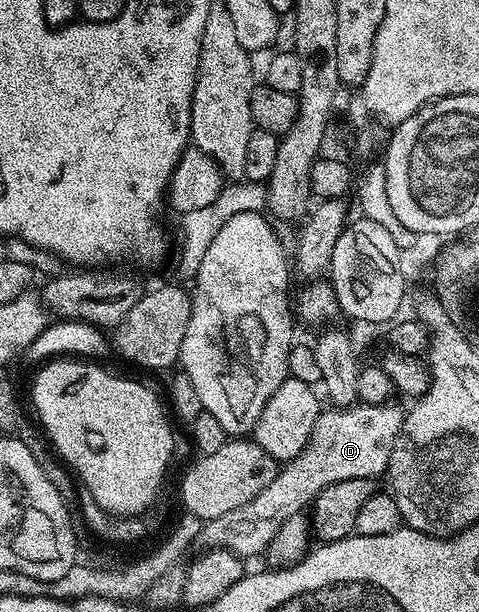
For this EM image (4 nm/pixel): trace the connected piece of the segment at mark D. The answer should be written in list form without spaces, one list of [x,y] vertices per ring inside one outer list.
[[[356,402],[351,405],[349,408],[336,408],[334,406],[328,407],[327,409],[320,411],[319,417],[317,418],[317,422],[313,428],[313,434],[309,438],[309,442],[305,446],[305,450],[300,454],[297,458],[284,463],[282,467],[279,469],[279,473],[275,475],[273,478],[273,482],[269,482],[269,486],[265,486],[265,490],[261,490],[261,494],[257,494],[257,498],[253,498],[253,502],[245,502],[245,506],[237,506],[237,510],[229,510],[229,514],[221,514],[221,518],[213,518],[212,520],[206,521],[203,526],[203,530],[201,533],[201,540],[204,545],[214,546],[216,548],[227,548],[230,552],[235,553],[236,556],[240,558],[248,558],[247,556],[255,556],[258,552],[261,554],[266,553],[268,548],[277,534],[278,530],[280,530],[281,526],[289,517],[293,515],[297,515],[304,511],[306,504],[307,507],[314,501],[315,497],[319,495],[321,490],[325,490],[330,484],[336,484],[337,482],[345,482],[349,478],[365,478],[366,480],[375,480],[376,478],[382,477],[384,473],[387,471],[387,467],[389,466],[389,458],[393,454],[393,446],[397,442],[397,438],[399,437],[399,432],[403,428],[403,417],[405,415],[404,409],[401,407],[398,408],[395,405],[395,402],[388,402],[385,404],[365,404],[362,402]]]

